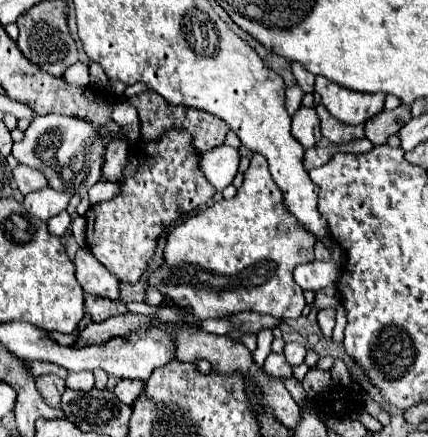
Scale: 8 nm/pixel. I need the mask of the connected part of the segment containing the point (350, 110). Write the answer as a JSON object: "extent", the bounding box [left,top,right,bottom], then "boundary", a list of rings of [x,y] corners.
{"extent":[315,77,385,125],"boundary":[[[315,77],[315,93],[321,97],[321,103],[327,111],[345,125],[359,125],[365,123],[369,117],[383,111],[385,95],[367,95],[367,93],[353,93],[341,85],[333,85],[325,77]]]}

